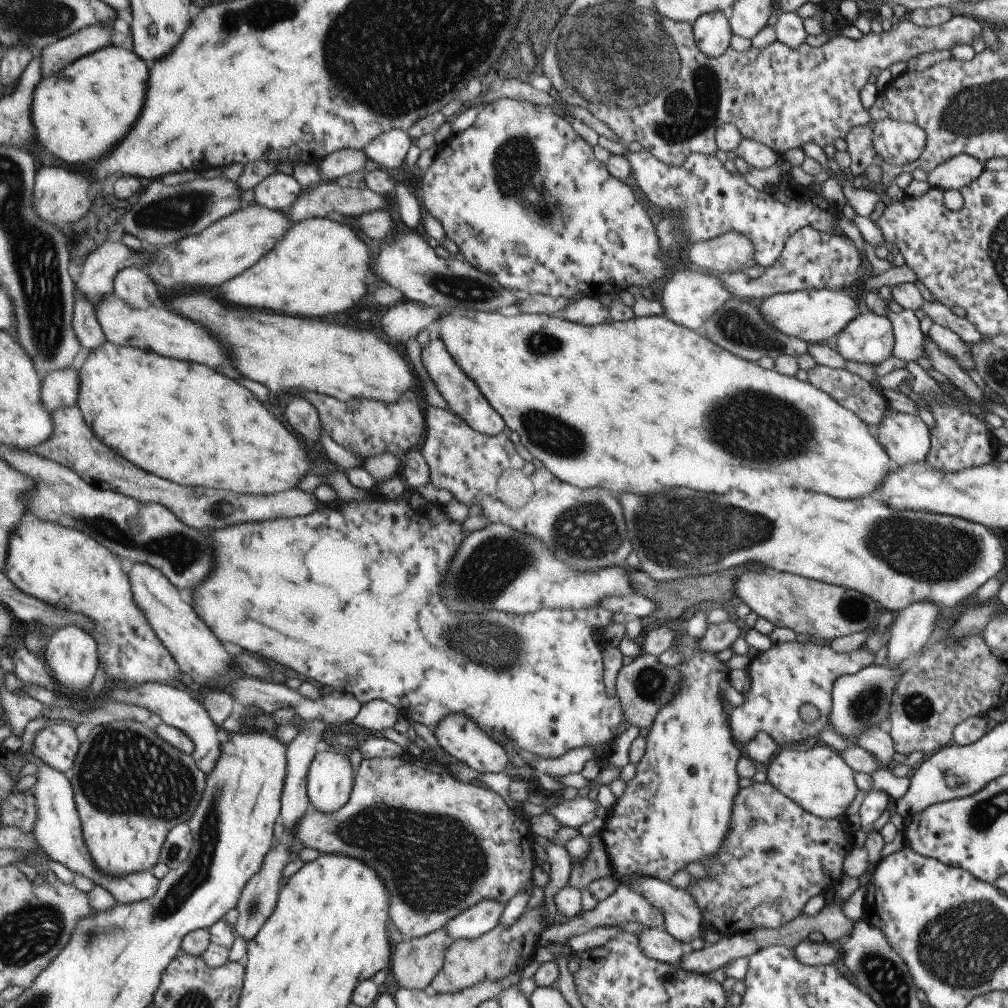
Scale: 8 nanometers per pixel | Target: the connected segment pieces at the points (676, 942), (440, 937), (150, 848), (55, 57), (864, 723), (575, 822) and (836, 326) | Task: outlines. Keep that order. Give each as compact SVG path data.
M643 928L638 934L638 944L642 952L652 960L675 967L676 964L680 964L682 956L688 951L682 941L659 928Z
M440 928L426 936L412 940L404 939L403 942L393 945L390 967L399 986L410 990L422 990L430 985L444 966L444 956L451 942L452 938L446 934L446 928Z
M130 719L94 725L80 744L72 764L72 790L86 849L98 870L111 875L133 875L151 871L160 860L166 835L177 824L187 823L194 814L206 788L206 775L191 754L186 754L154 730Z
M112 23L108 25L96 24L90 28L84 28L72 36L46 46L40 54L40 66L42 77L56 74L62 66L78 60L81 56L90 54L95 50L112 45Z
M872 664L858 672L838 676L832 686L832 708L828 714L828 722L852 745L858 744L864 732L874 728L886 728L892 708L894 688L898 686L898 680L902 680L904 672L906 672L904 665L892 668L888 664Z
M578 796L573 800L565 800L562 804L550 808L549 812L562 827L569 826L578 830L582 824L596 818L598 803L589 799L588 796Z
M826 288L778 294L759 300L757 305L764 320L770 322L776 330L810 344L826 343L829 338L842 332L843 327L854 317L863 312L858 298L848 295L846 291L832 292Z

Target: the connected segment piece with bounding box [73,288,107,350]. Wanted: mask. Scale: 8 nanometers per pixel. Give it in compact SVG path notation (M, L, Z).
M74 288L73 326L78 342L88 350L94 350L107 341L93 305L82 296L82 292L78 292L78 288Z

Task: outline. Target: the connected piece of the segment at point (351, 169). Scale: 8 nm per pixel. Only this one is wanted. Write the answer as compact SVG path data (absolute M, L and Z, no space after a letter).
M344 149L332 152L319 161L323 181L337 181L342 176L364 170L368 156L364 150Z

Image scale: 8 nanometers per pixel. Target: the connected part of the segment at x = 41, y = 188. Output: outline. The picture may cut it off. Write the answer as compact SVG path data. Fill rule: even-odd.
M42 168L38 170L36 184L34 184L34 210L42 220L59 227L74 223L90 210L88 186L90 180L84 174L66 168Z

